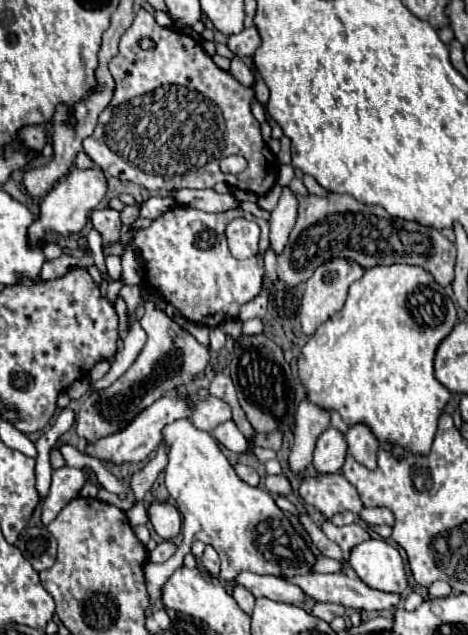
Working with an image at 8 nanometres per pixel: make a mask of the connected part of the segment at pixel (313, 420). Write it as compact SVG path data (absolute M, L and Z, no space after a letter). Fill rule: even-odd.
M304 398L298 404L294 448L290 454L290 468L294 472L302 472L312 462L316 440L328 426L330 426L330 414L326 408L310 402L308 398Z

